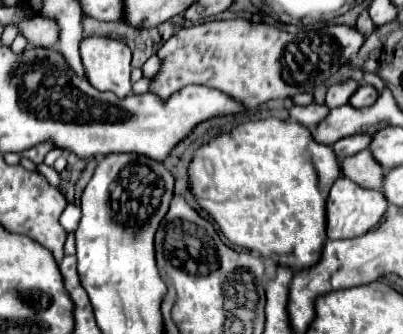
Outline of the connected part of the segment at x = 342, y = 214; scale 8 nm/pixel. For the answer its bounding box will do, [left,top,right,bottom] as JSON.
[327,176,387,240]

